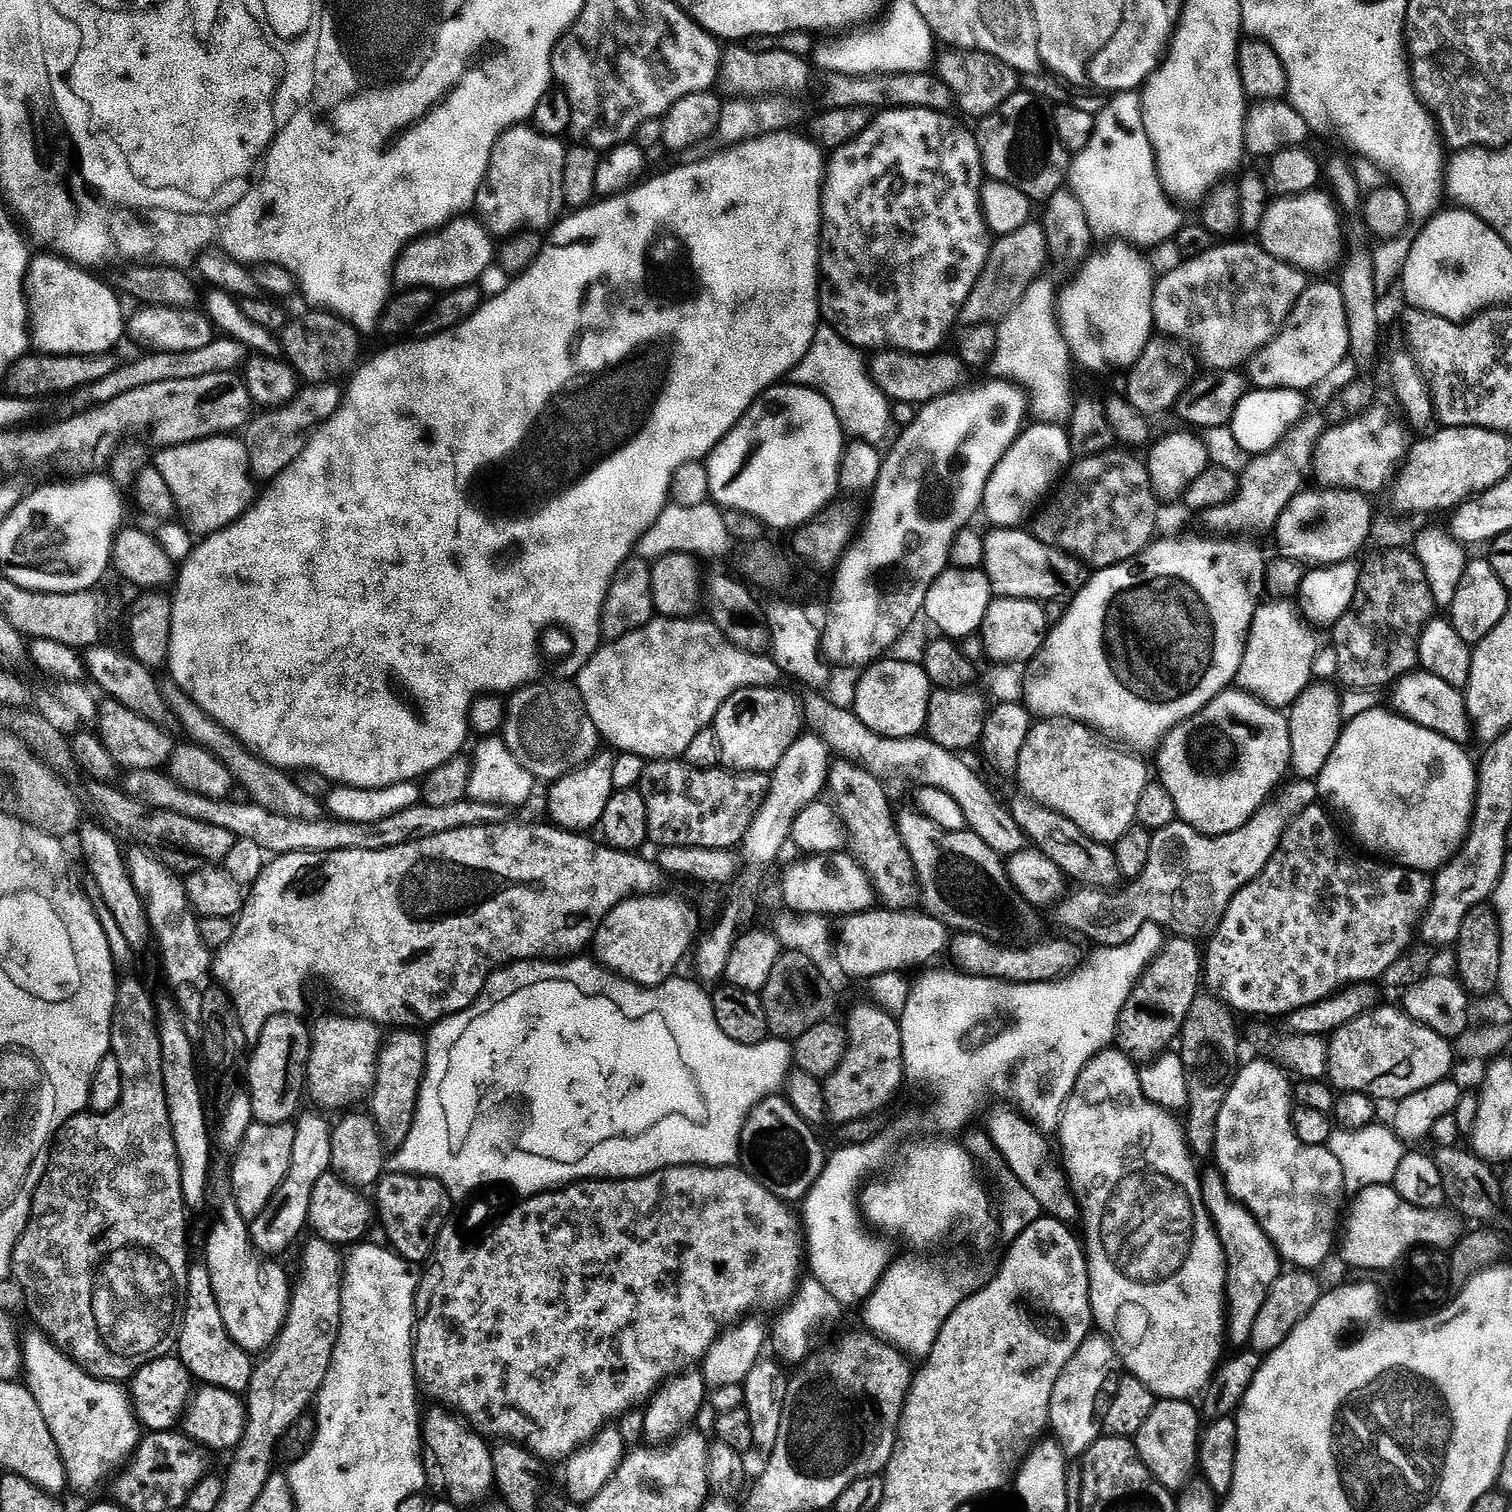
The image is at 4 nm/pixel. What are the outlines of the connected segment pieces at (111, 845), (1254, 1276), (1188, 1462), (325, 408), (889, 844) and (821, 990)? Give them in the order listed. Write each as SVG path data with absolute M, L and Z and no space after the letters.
M96 824L84 825L80 832L80 840L85 852L92 854L93 866L98 870L104 870L104 878L98 879L96 884L102 892L105 911L113 914L118 928L124 933L133 951L141 952L149 944L151 946L154 937L149 926L146 906L131 881L123 849L120 850L115 838L108 831Z
M1208 1192L1202 1200L1212 1200L1212 1209L1208 1211L1220 1240L1230 1244L1226 1248L1244 1248L1244 1252L1224 1252L1225 1266L1236 1268L1236 1280L1232 1280L1232 1288L1225 1288L1224 1304L1226 1307L1226 1332L1232 1339L1236 1335L1236 1320L1244 1324L1244 1328L1253 1330L1261 1309L1263 1295L1257 1294L1267 1289L1275 1282L1282 1272L1282 1262L1276 1253L1276 1248L1270 1243L1267 1234L1260 1224L1240 1204L1236 1203L1226 1192Z
M1160 1398L1136 1432L1134 1443L1153 1481L1169 1490L1180 1490L1193 1479L1192 1471L1197 1471L1201 1435L1202 1423L1192 1402Z
M329 380L305 385L283 407L263 411L249 421L244 441L252 456L252 473L257 479L270 482L280 476L282 470L305 448L305 434L337 412L343 400L343 389L334 383Z
M846 758L838 760L838 762L833 764L828 774L826 798L833 809L830 809L833 815L846 828L846 836L848 838L848 845L846 846L849 855L861 868L868 864L880 864L880 868L910 868L915 865L911 851L905 847L898 834L894 812L893 809L890 810L888 796L882 786L883 781L853 761Z
M781 951L762 991L768 1030L776 1038L801 1036L810 1026L825 1023L836 1008L837 997L814 962L800 952Z

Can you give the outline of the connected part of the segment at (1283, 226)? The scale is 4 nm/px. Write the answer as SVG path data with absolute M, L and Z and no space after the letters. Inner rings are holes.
M1316 189L1300 195L1281 195L1266 207L1258 231L1258 242L1272 257L1295 265L1308 274L1322 272L1343 259L1344 245L1339 211L1333 197ZM1338 214L1339 216L1338 216Z

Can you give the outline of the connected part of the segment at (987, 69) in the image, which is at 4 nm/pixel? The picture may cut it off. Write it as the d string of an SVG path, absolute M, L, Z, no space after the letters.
M948 46L935 57L934 72L952 92L955 107L968 116L981 118L998 110L1011 95L1018 91L1017 73L1007 68L1001 60L985 52L973 52Z

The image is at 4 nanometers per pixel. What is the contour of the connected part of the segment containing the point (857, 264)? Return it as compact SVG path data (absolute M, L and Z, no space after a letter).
M889 107L887 110L881 111L872 119L872 123L866 126L866 130L862 130L862 134L858 134L849 144L844 144L842 147L835 149L831 153L830 159L826 164L826 171L824 173L824 187L820 198L820 211L822 213L822 243L820 245L820 314L825 325L833 328L842 339L846 340L852 347L859 350L866 350L872 348L875 344L884 344L880 346L887 346L892 350L899 350L902 352L919 352L921 354L936 354L941 351L940 348L944 344L944 339L948 336L948 331L952 328L952 323L958 320L961 315L961 309L967 302L967 298L971 291L974 290L975 284L978 282L980 275L983 274L985 265L987 264L988 255L991 254L994 237L988 230L988 224L984 220L984 212L980 208L980 190L981 185L975 184L974 181L985 175L985 170L981 164L980 148L977 144L976 137L971 131L967 132L964 128L959 128L954 121L948 118L949 115L943 114L941 111L932 111L929 108L896 108Z

